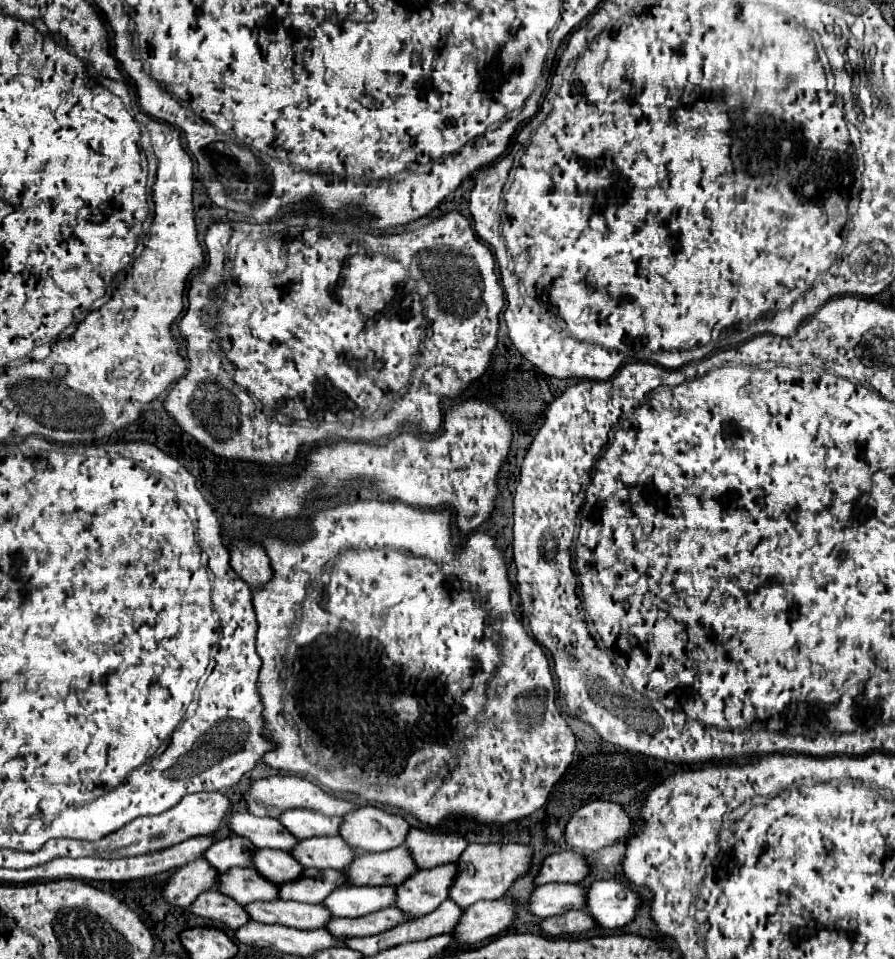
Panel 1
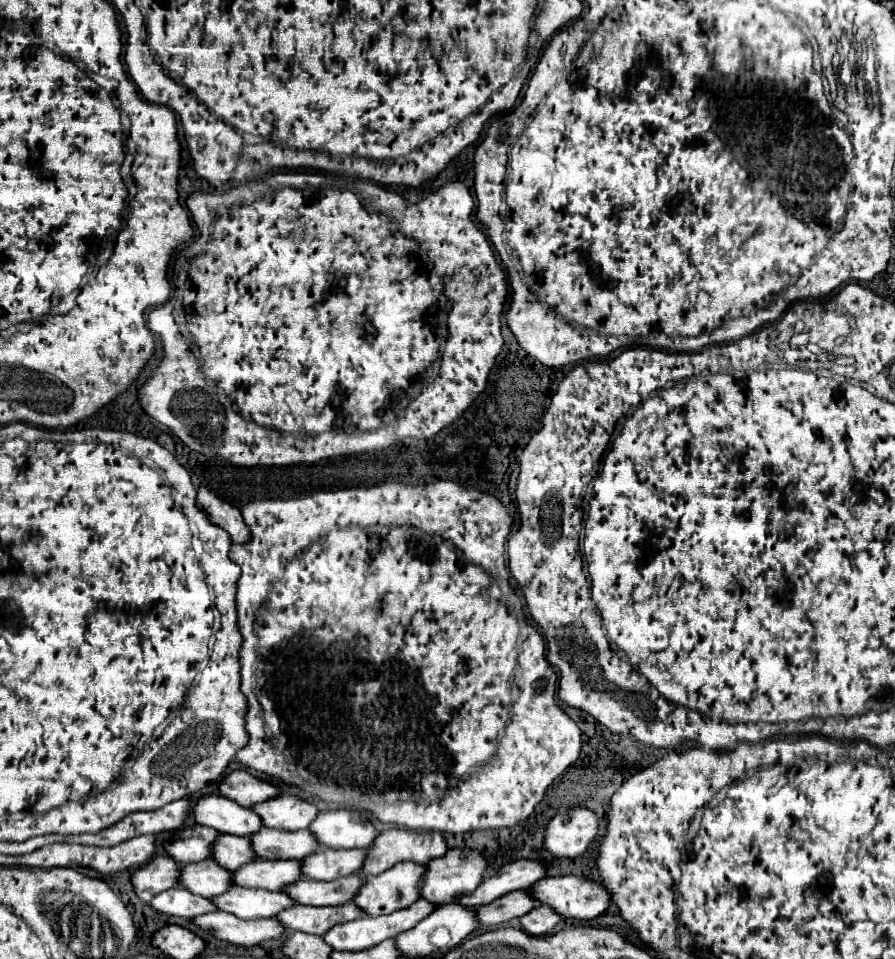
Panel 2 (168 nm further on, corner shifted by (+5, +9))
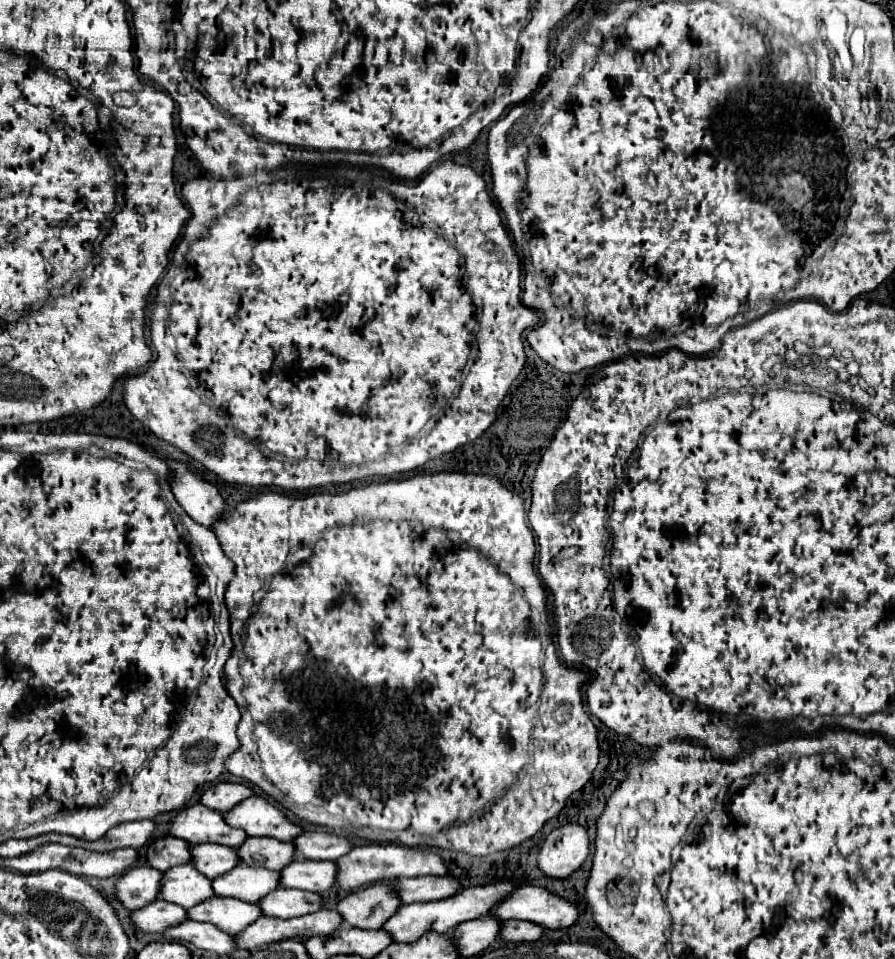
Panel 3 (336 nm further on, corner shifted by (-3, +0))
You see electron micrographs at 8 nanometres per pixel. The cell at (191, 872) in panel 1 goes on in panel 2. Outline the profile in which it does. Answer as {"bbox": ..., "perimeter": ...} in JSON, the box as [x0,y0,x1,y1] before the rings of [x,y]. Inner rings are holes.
{"bbox":[132,855,182,903],"perimeter":[[[166,855],[154,857],[152,861],[148,861],[148,865],[134,871],[132,875],[136,895],[142,901],[150,903],[158,893],[176,887],[180,867],[182,865],[178,865],[172,857],[166,857]]]}

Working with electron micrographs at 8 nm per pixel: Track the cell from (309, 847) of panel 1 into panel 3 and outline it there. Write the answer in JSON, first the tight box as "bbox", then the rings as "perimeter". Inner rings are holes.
{"bbox":[236,838,294,870],"perimeter":[[[246,838],[246,842],[236,848],[240,862],[248,866],[278,866],[268,870],[282,870],[294,860],[294,844],[278,842],[276,838]],[[282,866],[282,868],[280,868]]]}

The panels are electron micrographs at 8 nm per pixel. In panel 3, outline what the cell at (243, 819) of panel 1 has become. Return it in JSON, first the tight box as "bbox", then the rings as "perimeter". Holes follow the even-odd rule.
{"bbox":[168,804,246,848],"perimeter":[[[202,804],[188,806],[180,810],[172,820],[168,828],[168,836],[176,836],[186,840],[188,844],[200,844],[200,842],[214,842],[238,848],[246,834],[244,830],[230,828],[222,814],[216,810],[210,810]]]}

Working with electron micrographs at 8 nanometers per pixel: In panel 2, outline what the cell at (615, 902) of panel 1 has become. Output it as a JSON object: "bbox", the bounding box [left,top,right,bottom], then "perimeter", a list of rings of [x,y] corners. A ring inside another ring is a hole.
{"bbox":[528,875,610,921],"perimeter":[[[580,875],[546,877],[528,891],[560,915],[582,921],[596,919],[610,905],[610,893],[606,893],[606,887]]]}

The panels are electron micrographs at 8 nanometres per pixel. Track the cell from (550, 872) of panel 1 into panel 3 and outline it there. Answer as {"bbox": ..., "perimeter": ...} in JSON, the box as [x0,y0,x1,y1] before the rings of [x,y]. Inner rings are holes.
{"bbox":[382,882,520,942],"perimeter":[[[494,882],[494,884],[486,884],[486,886],[464,888],[464,890],[456,892],[454,896],[438,900],[438,902],[416,902],[410,906],[402,906],[396,914],[392,914],[386,920],[386,926],[382,926],[382,930],[386,930],[390,934],[390,938],[394,938],[394,942],[416,942],[426,932],[446,934],[448,930],[456,928],[458,924],[462,924],[466,920],[474,920],[474,918],[488,914],[490,908],[494,908],[518,884],[520,882]]]}

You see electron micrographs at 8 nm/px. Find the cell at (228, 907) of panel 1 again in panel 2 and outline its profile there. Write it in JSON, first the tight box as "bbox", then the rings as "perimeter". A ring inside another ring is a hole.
{"bbox":[150,887,216,919],"perimeter":[[[174,887],[164,893],[158,893],[154,897],[154,901],[150,901],[150,905],[160,913],[188,917],[188,919],[216,911],[214,903],[210,899],[194,897],[194,893],[186,893],[186,889],[182,889],[182,887]]]}

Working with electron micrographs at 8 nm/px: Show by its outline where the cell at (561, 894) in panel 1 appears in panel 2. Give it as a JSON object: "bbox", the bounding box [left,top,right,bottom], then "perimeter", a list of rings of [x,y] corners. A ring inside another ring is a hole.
{"bbox":[478,891,540,927],"perimeter":[[[514,891],[488,905],[482,905],[478,909],[478,921],[482,927],[494,927],[494,925],[506,923],[514,917],[522,917],[534,907],[540,907],[540,905],[538,905],[538,901],[534,901],[534,897],[530,897],[530,893]]]}

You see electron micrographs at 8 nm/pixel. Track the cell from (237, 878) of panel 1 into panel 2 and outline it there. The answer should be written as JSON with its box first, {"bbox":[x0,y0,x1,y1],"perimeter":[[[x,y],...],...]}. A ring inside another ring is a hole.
{"bbox":[180,859,230,899],"perimeter":[[[204,859],[200,863],[190,863],[182,869],[180,885],[194,895],[214,899],[230,889],[230,871],[214,865],[214,861],[210,859]]]}

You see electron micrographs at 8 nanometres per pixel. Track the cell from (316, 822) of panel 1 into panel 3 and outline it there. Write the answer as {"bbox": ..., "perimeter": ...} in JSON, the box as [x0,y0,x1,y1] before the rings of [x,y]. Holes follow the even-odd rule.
{"bbox":[224,796,302,842],"perimeter":[[[250,796],[242,800],[238,806],[234,806],[234,810],[224,814],[224,820],[232,828],[244,830],[246,836],[270,836],[288,842],[290,838],[302,832],[296,824],[292,824],[286,818],[286,814],[280,808],[272,806],[260,796]]]}

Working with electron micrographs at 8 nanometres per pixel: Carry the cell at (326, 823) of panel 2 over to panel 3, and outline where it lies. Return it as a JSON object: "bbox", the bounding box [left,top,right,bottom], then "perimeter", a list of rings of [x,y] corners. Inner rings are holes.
{"bbox":[294,832,352,862],"perimeter":[[[302,832],[302,834],[298,834],[298,838],[294,838],[294,848],[296,848],[296,854],[300,854],[306,860],[330,860],[330,862],[334,862],[336,858],[328,858],[328,856],[340,858],[352,850],[352,844],[346,838],[340,838],[336,834]]]}

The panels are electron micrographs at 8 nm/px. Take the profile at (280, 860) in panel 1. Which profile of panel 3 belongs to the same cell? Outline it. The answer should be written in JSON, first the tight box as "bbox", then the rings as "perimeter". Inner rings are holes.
{"bbox":[190,844,240,878],"perimeter":[[[202,844],[190,848],[190,864],[206,878],[216,878],[240,864],[236,850],[222,844]]]}

